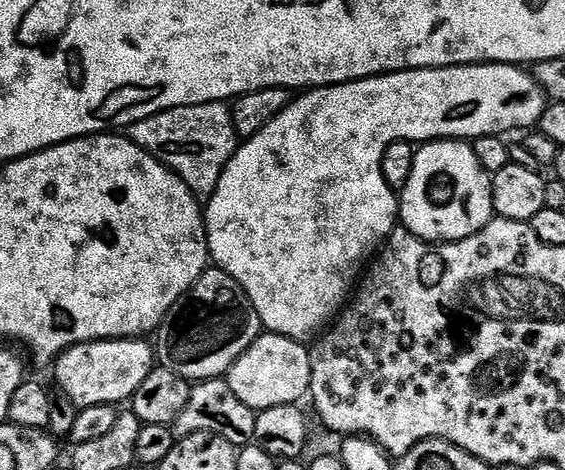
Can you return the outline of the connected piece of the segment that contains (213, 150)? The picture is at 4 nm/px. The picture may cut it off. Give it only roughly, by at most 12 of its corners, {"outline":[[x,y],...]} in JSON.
{"outline":[[224,102],[164,110],[127,136],[207,200],[239,145]]}

